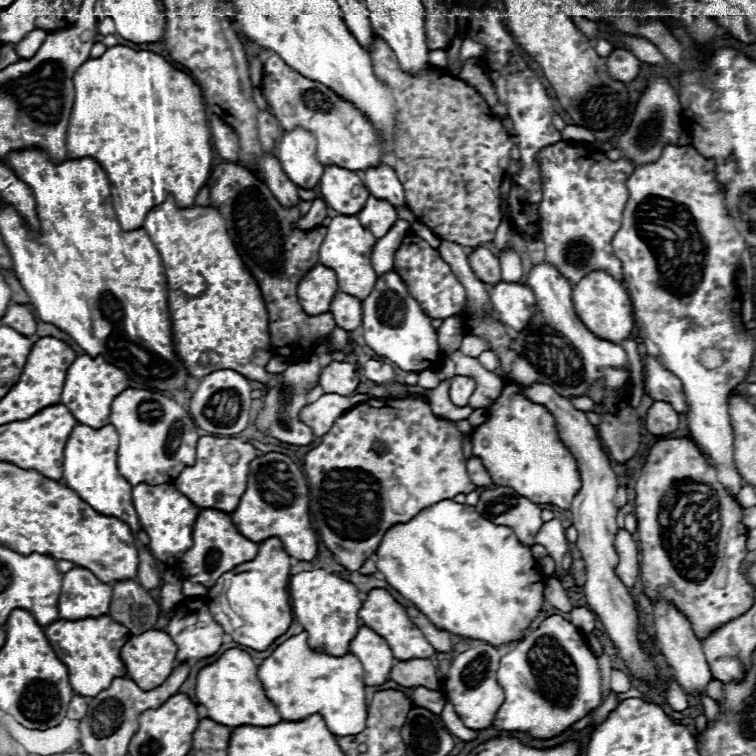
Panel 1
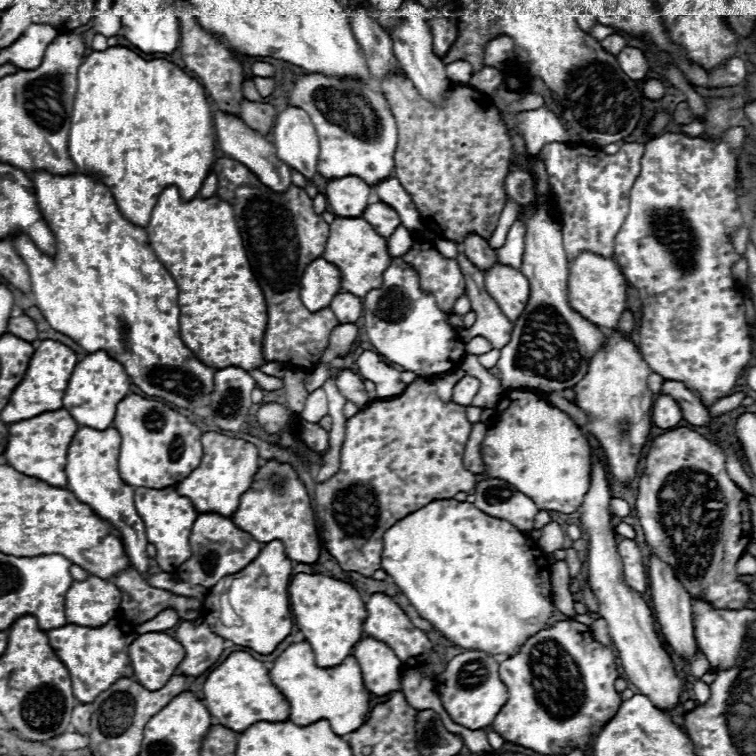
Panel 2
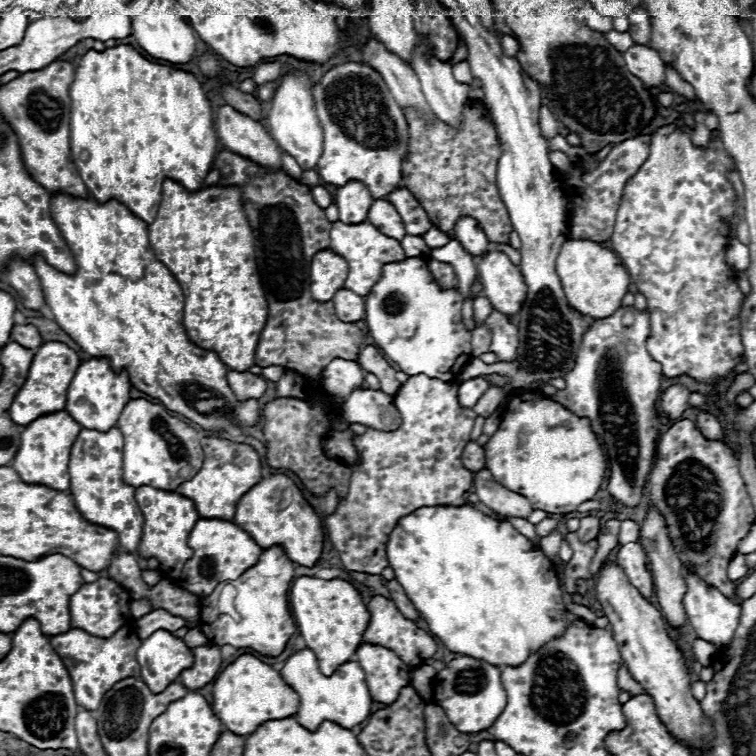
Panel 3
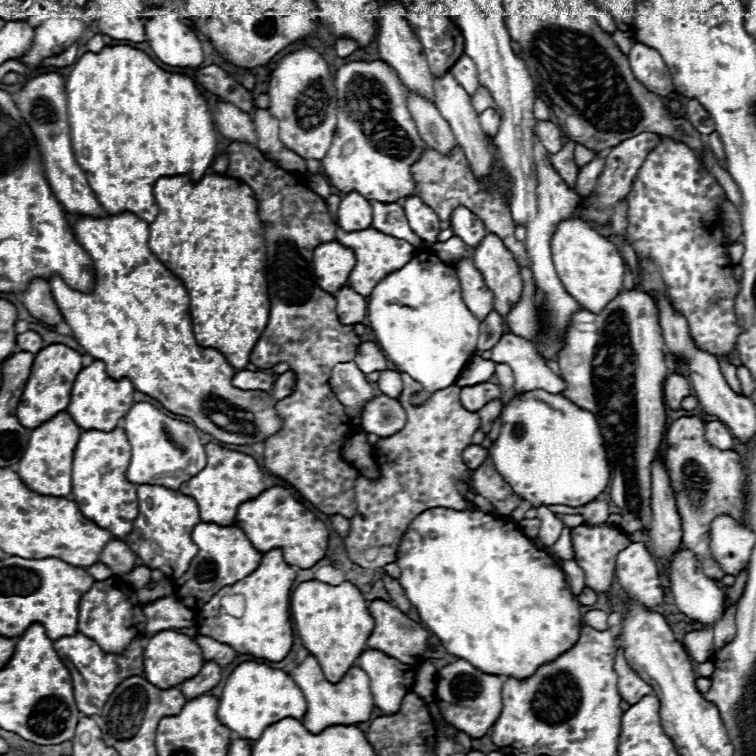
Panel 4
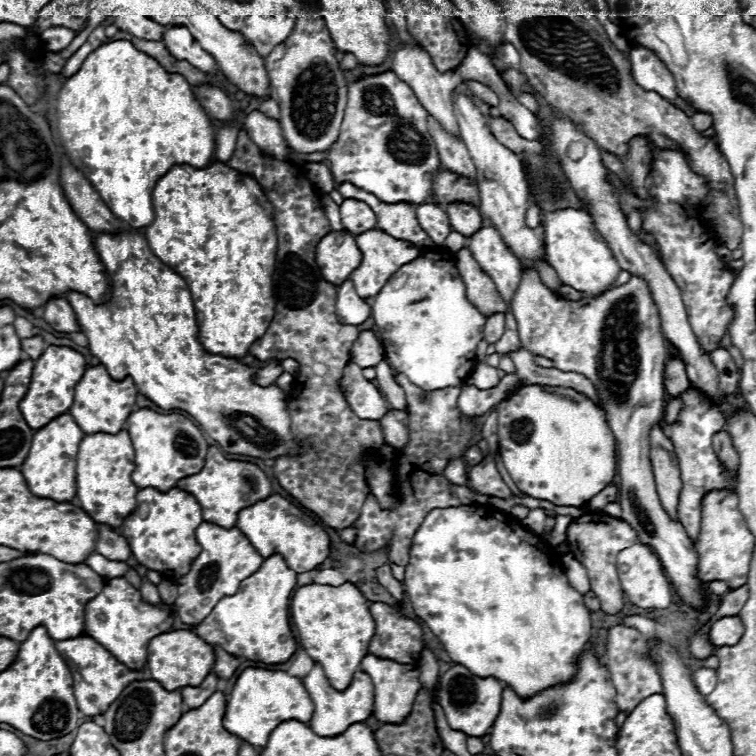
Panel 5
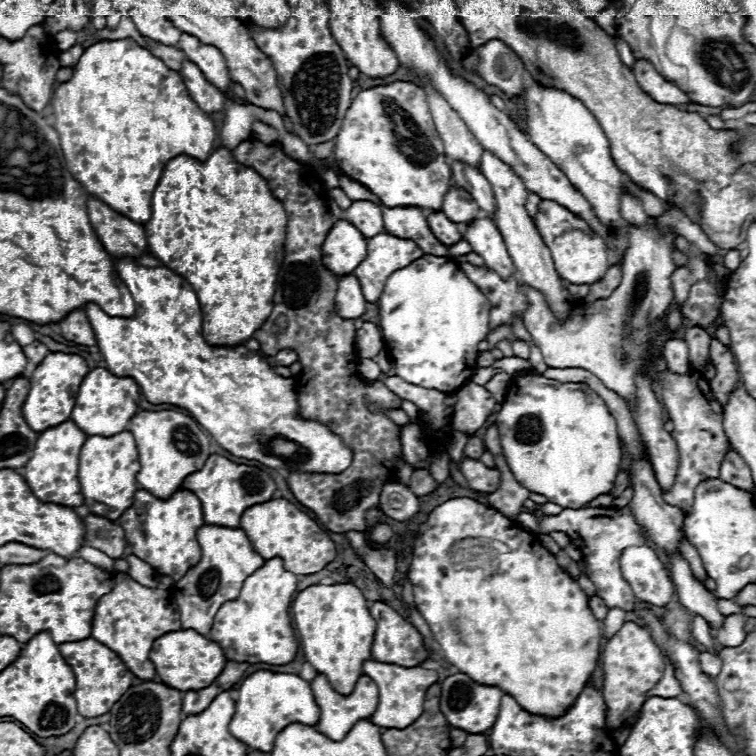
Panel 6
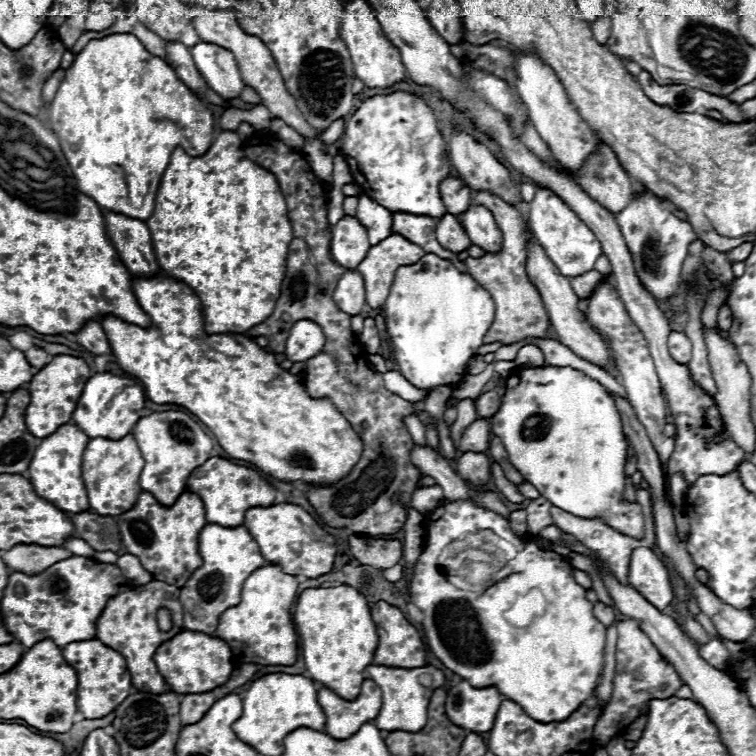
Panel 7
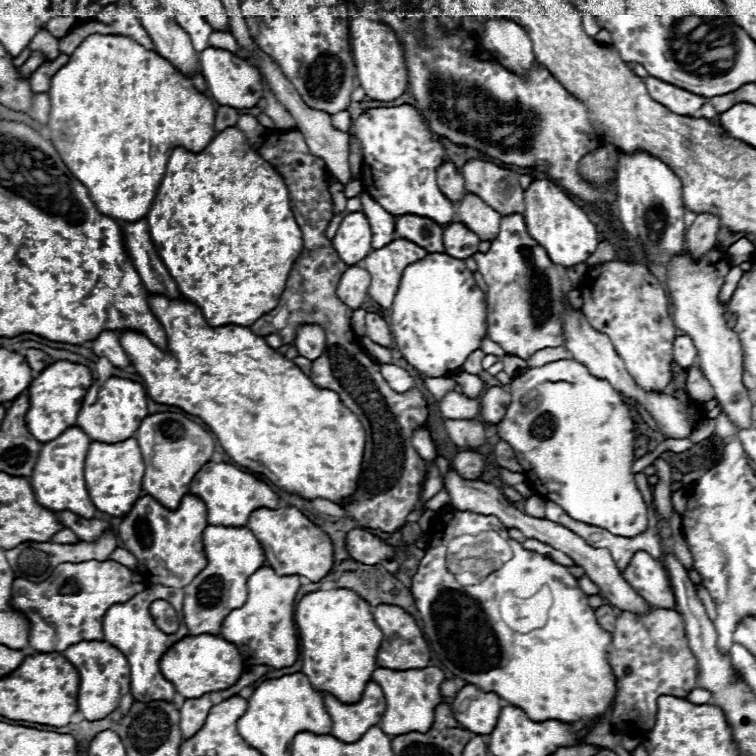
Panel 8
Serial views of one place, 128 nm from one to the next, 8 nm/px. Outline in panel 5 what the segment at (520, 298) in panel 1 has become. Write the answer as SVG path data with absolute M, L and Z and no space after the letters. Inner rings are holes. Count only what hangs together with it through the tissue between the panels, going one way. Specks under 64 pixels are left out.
M480 228L470 238L470 252L480 268L492 278L496 290L504 302L512 302L522 276L520 260L502 242L502 236L494 228ZM510 310L504 314L504 320L506 320L504 334L494 344L496 352L510 352L510 350L516 350L520 346L520 338L518 338L518 330L516 330L516 320L514 320L514 316L512 316Z

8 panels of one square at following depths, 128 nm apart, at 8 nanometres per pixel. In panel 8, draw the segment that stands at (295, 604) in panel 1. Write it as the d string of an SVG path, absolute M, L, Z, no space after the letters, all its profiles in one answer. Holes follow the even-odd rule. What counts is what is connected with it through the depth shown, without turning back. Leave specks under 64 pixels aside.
M316 590L296 604L294 622L300 636L302 672L310 684L318 692L336 696L340 702L358 702L372 678L376 652L384 638L372 618L372 606L352 590Z

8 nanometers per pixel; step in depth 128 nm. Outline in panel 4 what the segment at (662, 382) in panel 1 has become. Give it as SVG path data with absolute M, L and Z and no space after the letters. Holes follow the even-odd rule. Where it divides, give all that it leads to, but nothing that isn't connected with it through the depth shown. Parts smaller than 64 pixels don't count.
M718 420L706 422L704 436L706 436L708 444L712 444L712 446L716 446L720 450L732 450L734 448L734 438L732 438L730 430L722 422L718 422Z

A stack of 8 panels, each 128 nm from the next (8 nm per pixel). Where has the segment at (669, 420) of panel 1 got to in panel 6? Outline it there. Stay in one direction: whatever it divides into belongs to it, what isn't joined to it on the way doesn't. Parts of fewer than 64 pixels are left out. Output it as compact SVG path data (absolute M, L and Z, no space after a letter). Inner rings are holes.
M668 340L664 344L662 356L666 360L666 368L674 374L688 374L692 370L688 360L688 346L684 340Z

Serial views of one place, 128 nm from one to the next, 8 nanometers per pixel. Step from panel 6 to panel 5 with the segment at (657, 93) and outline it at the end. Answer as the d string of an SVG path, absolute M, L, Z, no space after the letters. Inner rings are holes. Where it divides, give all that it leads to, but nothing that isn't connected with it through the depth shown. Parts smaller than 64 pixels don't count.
M636 46L630 50L628 60L632 64L632 76L638 86L658 92L666 100L674 100L678 96L674 76L670 70L666 70L664 62L652 50Z

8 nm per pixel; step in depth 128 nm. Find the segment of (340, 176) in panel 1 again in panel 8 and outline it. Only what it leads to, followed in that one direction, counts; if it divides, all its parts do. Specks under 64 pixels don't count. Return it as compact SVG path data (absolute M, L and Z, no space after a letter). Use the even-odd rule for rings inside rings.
M366 192L360 194L360 202L362 202L362 212L366 214L366 218L370 222L370 230L374 230L372 246L374 246L374 250L378 250L394 240L396 216L382 210L382 206L378 206L378 202L374 202Z

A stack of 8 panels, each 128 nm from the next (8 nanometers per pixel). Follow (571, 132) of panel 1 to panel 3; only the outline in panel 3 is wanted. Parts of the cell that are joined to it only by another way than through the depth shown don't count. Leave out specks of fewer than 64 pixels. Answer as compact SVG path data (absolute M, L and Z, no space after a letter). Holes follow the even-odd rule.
M542 106L542 108L540 108L540 114L538 114L538 116L540 116L540 118L538 118L538 126L540 126L540 132L542 132L542 136L544 136L546 140L552 140L554 136L558 136L558 134L560 134L558 122L556 122L556 118L552 116L550 108Z

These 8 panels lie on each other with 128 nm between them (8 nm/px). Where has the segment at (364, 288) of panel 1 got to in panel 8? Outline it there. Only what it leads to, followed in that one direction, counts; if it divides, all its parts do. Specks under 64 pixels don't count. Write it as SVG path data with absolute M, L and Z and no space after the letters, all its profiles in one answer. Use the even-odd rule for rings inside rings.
M396 238L384 248L372 250L362 260L364 270L368 270L372 276L368 296L382 308L390 308L404 268L416 260L422 260L426 254L428 252L424 248L404 238Z

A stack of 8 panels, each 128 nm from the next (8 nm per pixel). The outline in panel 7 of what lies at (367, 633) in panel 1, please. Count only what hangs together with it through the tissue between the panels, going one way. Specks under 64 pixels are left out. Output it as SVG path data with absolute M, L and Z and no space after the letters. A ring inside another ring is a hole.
M370 664L366 668L366 678L374 680L378 688L382 690L382 708L378 716L372 720L374 726L380 730L410 730L418 732L426 724L426 710L430 696L436 688L444 684L444 674L442 670L434 666L422 666L422 668L392 668L392 666L376 666ZM422 678L428 678L430 682L422 682Z

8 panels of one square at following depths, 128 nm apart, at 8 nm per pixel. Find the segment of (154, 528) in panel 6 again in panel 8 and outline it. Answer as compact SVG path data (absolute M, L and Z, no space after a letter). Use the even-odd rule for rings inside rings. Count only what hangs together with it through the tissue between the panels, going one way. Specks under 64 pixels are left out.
M186 494L176 510L164 508L152 496L142 496L122 518L118 536L122 538L124 548L136 556L140 572L150 584L184 588L198 572L206 568L206 554L202 544L202 532L206 526L206 506L200 498L194 498L194 494Z

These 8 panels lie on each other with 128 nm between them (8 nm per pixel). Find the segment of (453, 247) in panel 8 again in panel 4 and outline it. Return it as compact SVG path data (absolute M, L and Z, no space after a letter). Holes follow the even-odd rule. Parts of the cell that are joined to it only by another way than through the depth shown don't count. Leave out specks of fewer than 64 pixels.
M410 196L404 198L404 214L406 220L410 224L410 228L414 230L414 234L418 234L422 240L434 244L436 242L436 234L442 230L438 216L434 214L434 210L430 210L430 206L426 206L418 196Z

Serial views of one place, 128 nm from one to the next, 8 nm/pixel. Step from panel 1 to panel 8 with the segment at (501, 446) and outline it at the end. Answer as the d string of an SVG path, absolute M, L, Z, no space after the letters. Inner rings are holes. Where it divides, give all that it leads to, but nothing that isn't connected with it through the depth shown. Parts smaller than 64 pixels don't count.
M558 360L558 362L550 362L542 368L530 368L520 372L518 376L512 378L510 382L510 406L506 408L506 416L502 418L502 422L498 422L496 432L498 436L508 442L514 450L514 456L518 458L518 464L524 468L524 476L532 482L536 494L540 494L546 500L556 502L558 506L562 506L562 510L566 510L566 514L570 514L570 518L584 522L584 524L592 524L592 526L600 526L604 530L610 530L612 534L618 536L638 536L642 534L642 530L646 530L646 504L642 500L642 494L636 488L634 482L634 474L632 474L632 464L634 464L634 420L630 414L630 406L626 406L622 402L622 394L618 390L614 390L608 382L602 382L600 378L594 378L590 374L590 370L586 370L586 366L582 366L580 362L574 360Z

